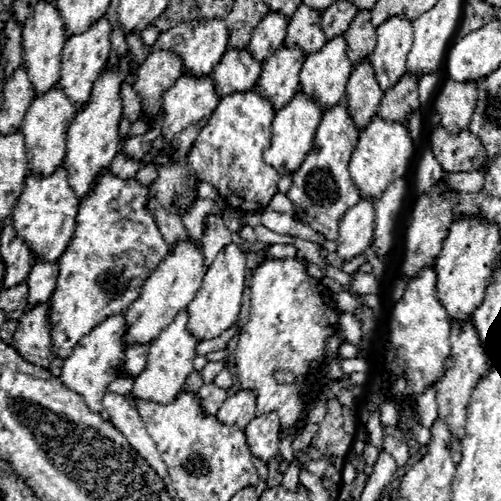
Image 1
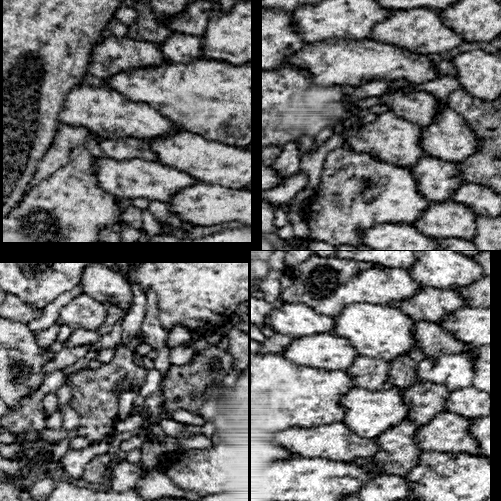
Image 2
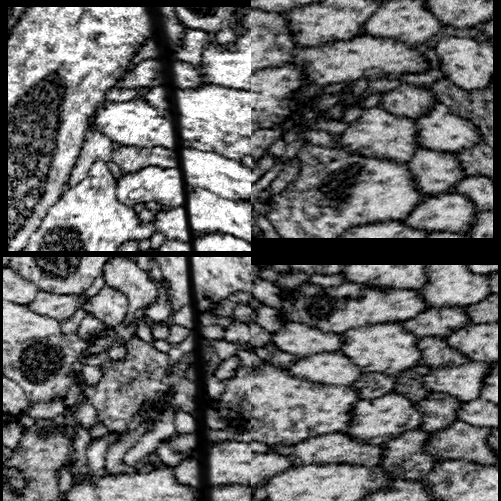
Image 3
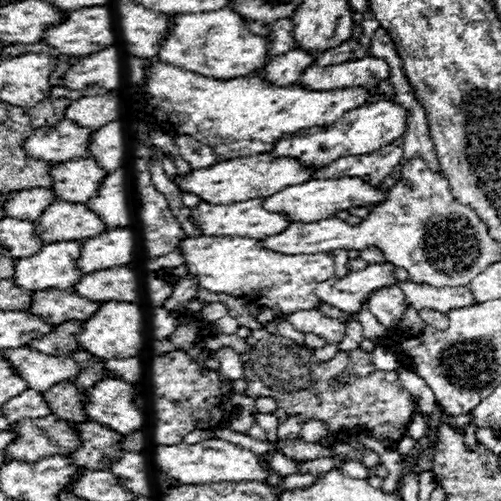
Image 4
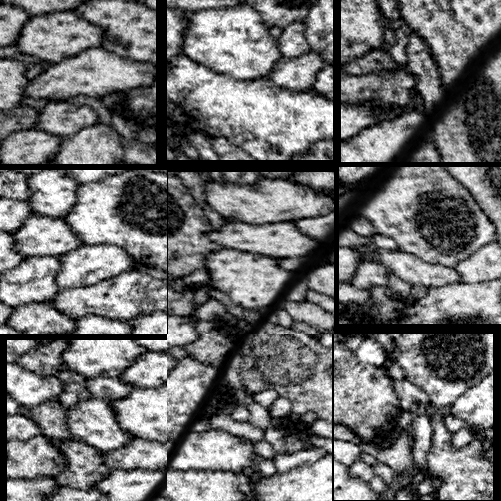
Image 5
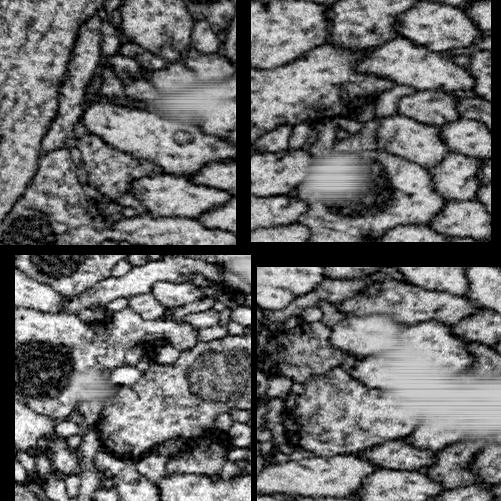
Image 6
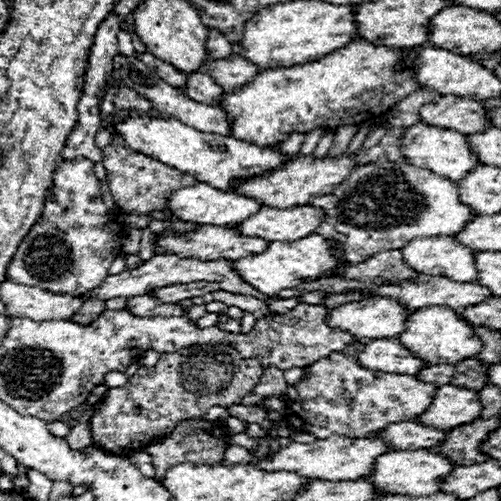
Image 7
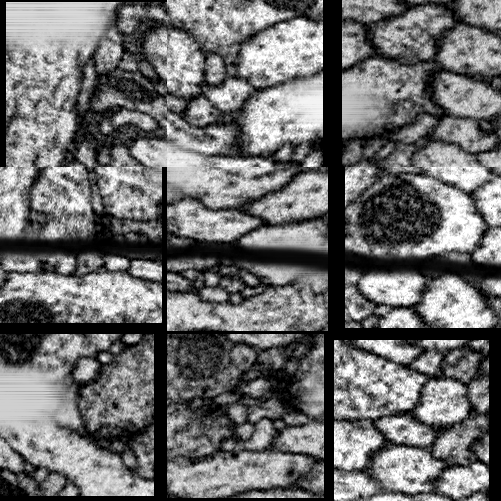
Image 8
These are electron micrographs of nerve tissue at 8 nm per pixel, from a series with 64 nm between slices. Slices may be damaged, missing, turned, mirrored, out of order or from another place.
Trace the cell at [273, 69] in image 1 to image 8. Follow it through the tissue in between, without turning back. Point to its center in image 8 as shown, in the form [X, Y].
[499, 249]

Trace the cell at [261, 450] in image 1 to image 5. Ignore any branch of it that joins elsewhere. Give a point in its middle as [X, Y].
[372, 274]

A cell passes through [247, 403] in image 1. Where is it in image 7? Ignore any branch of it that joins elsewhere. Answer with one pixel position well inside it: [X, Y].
[167, 294]

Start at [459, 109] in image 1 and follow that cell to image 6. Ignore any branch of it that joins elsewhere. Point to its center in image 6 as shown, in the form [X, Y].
[493, 464]

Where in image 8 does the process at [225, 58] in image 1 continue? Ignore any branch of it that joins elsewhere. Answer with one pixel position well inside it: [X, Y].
[500, 201]

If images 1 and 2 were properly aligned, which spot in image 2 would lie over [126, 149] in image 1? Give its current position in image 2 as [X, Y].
[327, 94]

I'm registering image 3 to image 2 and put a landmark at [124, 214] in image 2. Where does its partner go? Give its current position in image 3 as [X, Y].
[134, 220]

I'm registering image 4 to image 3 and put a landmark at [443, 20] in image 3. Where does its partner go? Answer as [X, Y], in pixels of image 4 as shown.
[54, 34]

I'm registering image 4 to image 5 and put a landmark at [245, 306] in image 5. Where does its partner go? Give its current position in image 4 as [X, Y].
[214, 294]

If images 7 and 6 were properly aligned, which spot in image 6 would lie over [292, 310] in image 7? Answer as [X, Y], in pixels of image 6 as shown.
[300, 326]

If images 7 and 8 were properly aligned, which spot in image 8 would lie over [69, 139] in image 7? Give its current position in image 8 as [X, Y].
[70, 148]

